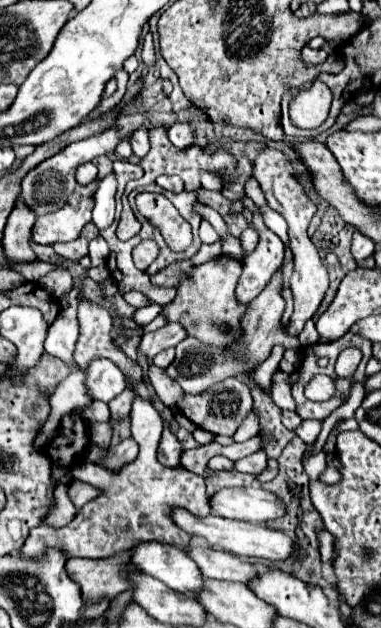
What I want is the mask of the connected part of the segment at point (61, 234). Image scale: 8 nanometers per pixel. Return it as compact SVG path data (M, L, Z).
M95 177L85 185L77 185L63 209L47 217L39 217L33 225L33 239L41 245L77 239L81 229L91 221L91 211L95 203L93 197L99 189L99 183L101 179Z

